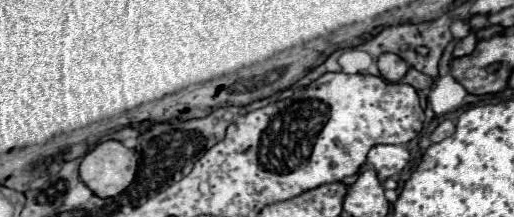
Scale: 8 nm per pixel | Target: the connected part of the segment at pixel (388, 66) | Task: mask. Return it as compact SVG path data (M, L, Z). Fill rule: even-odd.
M383 53L379 59L377 59L377 67L379 67L379 73L383 79L387 81L401 81L409 69L409 65L395 53Z

